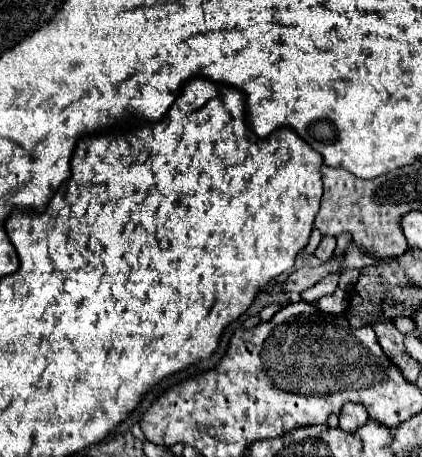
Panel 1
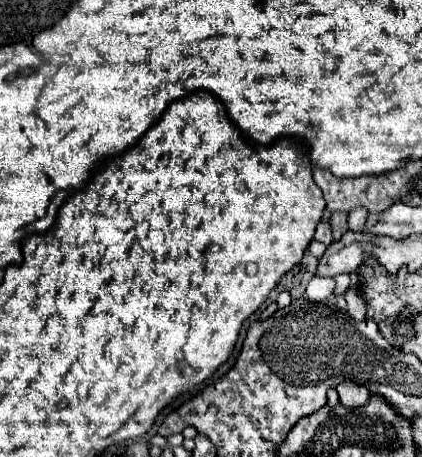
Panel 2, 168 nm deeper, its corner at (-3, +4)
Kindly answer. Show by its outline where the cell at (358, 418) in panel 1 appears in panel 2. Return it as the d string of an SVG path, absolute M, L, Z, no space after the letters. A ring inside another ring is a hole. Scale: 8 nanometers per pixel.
M342 381L338 383L336 387L338 395L340 395L340 403L344 407L362 407L362 403L368 401L368 391L366 387L358 387L356 383L350 383L350 381Z

